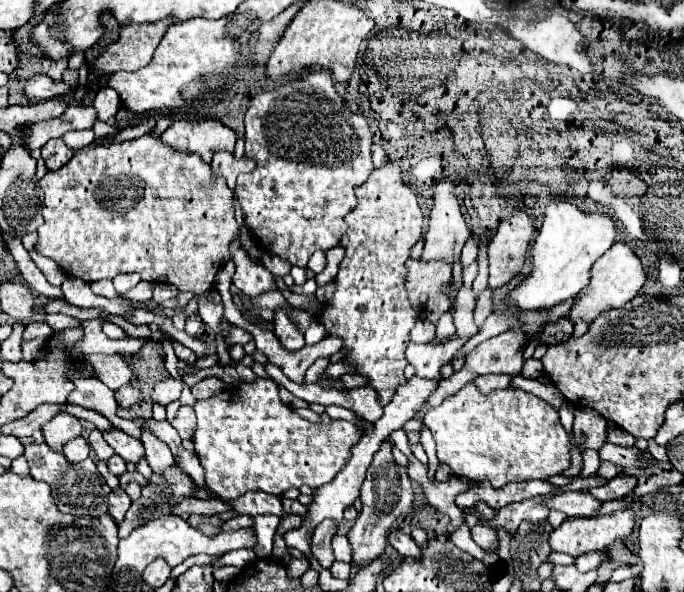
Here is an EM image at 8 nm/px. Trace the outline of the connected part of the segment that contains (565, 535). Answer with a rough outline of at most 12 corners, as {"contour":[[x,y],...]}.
{"contour":[[630,509],[570,517],[552,531],[554,551],[578,557],[630,537]]}

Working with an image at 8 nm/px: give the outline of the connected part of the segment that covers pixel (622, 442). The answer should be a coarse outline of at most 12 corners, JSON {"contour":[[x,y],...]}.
{"contour":[[616,427],[607,430],[606,441],[634,447],[636,438]]}

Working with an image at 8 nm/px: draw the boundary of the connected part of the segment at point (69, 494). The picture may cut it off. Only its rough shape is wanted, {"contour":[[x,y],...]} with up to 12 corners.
{"contour":[[46,441],[28,443],[32,477],[62,513],[98,517],[110,487],[94,459],[74,465]]}

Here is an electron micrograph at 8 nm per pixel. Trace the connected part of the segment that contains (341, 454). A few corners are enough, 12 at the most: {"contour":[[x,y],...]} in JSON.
{"contour":[[272,379],[196,401],[192,437],[224,501],[330,483],[358,443]]}

